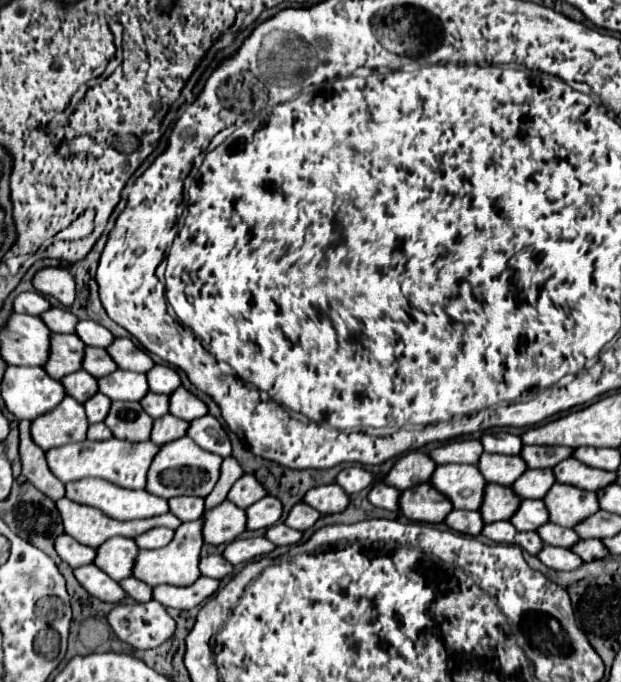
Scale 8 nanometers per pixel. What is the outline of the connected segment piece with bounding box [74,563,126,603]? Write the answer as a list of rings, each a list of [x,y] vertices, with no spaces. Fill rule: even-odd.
[[[94,563],[84,565],[84,567],[76,567],[74,577],[92,597],[96,597],[100,601],[120,603],[126,597],[122,587],[114,579],[110,579],[104,571],[100,571]]]

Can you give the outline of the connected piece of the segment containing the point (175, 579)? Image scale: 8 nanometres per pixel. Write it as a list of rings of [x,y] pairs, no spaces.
[[[202,519],[200,521],[188,521],[188,523],[182,523],[176,531],[174,531],[174,539],[166,545],[166,547],[160,547],[160,549],[140,549],[138,555],[136,555],[136,561],[134,561],[134,569],[132,569],[132,575],[140,581],[144,581],[146,585],[150,587],[156,587],[156,585],[178,585],[178,587],[184,587],[184,585],[192,585],[198,577],[200,577],[200,571],[198,571],[198,561],[200,561],[200,549],[202,549],[202,535],[200,535],[200,527],[202,527]]]

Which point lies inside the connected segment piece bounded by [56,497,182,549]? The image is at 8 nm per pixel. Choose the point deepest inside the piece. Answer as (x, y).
(89, 525)

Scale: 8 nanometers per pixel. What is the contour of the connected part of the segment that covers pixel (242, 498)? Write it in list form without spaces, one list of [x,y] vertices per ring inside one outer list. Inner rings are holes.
[[[242,475],[228,493],[228,501],[232,501],[240,509],[248,509],[262,497],[266,497],[266,491],[256,479],[252,479],[252,475]]]

